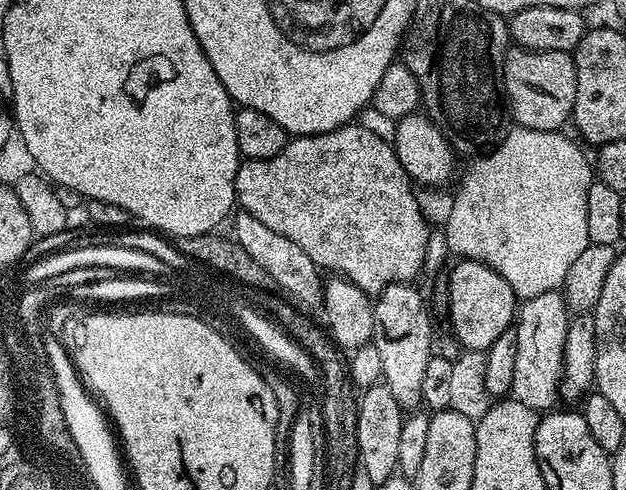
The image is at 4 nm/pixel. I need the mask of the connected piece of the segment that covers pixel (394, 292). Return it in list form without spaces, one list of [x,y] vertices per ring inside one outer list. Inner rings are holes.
[[[395,282],[387,286],[375,299],[374,332],[370,345],[378,348],[382,359],[382,374],[387,377],[387,387],[404,412],[416,412],[421,409],[422,379],[426,364],[432,359],[431,340],[434,333],[432,316],[424,298],[415,290],[415,285]]]

